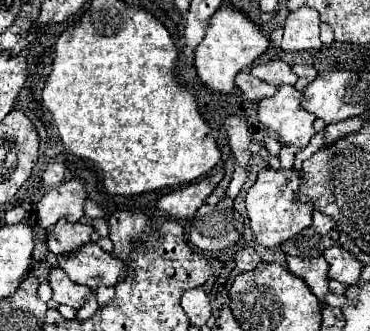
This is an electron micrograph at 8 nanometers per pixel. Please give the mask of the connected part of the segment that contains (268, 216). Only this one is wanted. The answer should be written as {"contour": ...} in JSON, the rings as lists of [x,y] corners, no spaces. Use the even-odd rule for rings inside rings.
{"contour":[[[263,169],[255,185],[247,191],[247,215],[257,243],[263,247],[279,247],[285,239],[297,235],[305,227],[311,225],[313,207],[309,203],[301,203],[297,199],[297,191],[301,185],[301,173],[295,169]]]}

